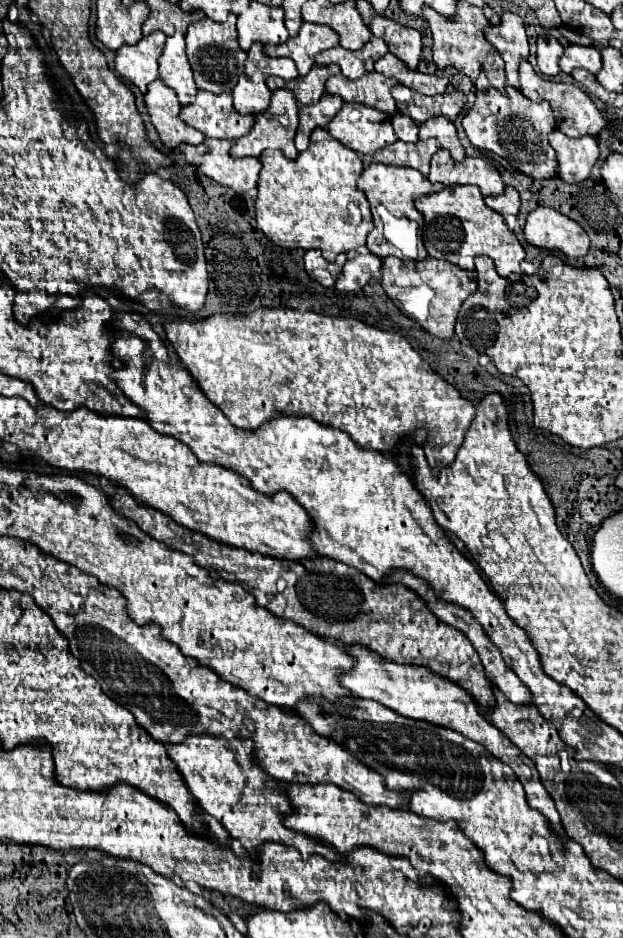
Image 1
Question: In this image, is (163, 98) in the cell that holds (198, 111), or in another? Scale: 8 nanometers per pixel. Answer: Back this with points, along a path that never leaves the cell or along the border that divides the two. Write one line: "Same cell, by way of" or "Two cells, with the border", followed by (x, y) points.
Two cells, with the border (183, 106), (179, 114), (180, 119), (183, 122), (186, 122), (186, 125), (190, 125), (190, 127), (194, 127), (194, 129), (197, 129), (205, 138)

